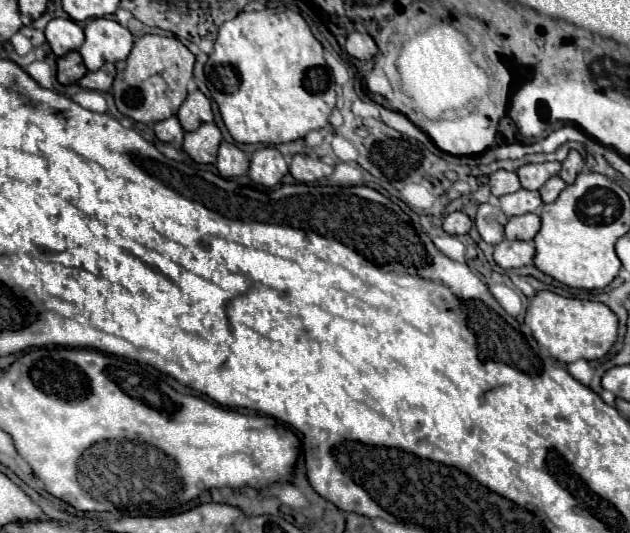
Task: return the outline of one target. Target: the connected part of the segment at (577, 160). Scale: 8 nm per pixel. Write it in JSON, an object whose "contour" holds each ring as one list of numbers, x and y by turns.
{"contour":[[571,150,569,156,563,160,563,168,559,172,559,176,567,182,567,184,573,184,577,174,583,170,583,158,577,150]]}

